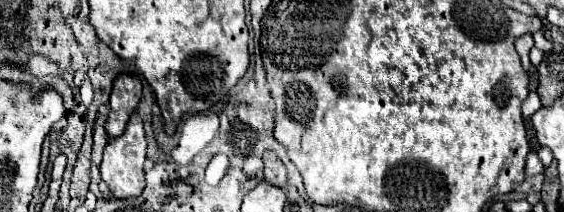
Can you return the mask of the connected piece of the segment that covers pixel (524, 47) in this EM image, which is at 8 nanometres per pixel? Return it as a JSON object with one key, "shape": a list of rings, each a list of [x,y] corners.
{"shape":[[[524,34],[524,36],[520,36],[518,40],[516,40],[516,50],[518,50],[518,54],[520,54],[520,58],[522,58],[522,66],[528,70],[530,68],[530,58],[528,58],[528,52],[530,52],[530,48],[534,46],[534,40],[532,40],[532,34]]]}

